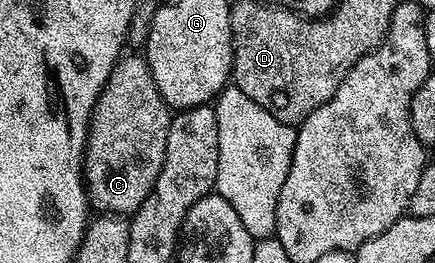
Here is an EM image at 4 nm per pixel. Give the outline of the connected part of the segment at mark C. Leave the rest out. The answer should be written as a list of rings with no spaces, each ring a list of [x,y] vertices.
[[[143,55],[128,56],[117,60],[116,68],[110,74],[106,86],[92,111],[92,121],[88,123],[88,145],[84,148],[84,187],[88,189],[88,202],[93,209],[104,214],[115,214],[124,218],[134,214],[146,202],[166,154],[166,138],[170,130],[173,113],[170,111]]]

